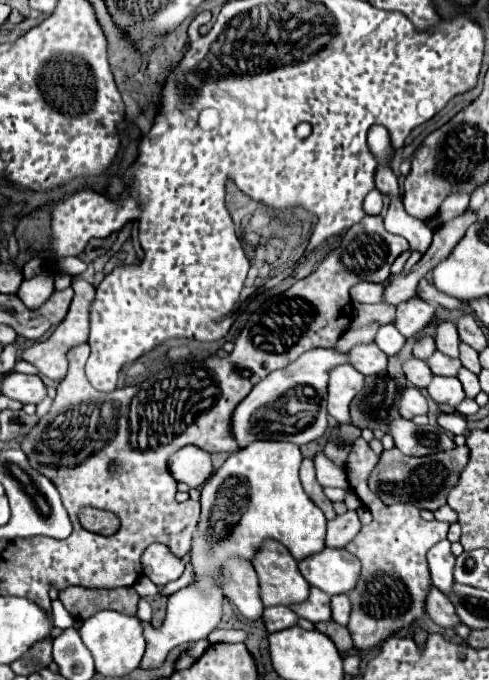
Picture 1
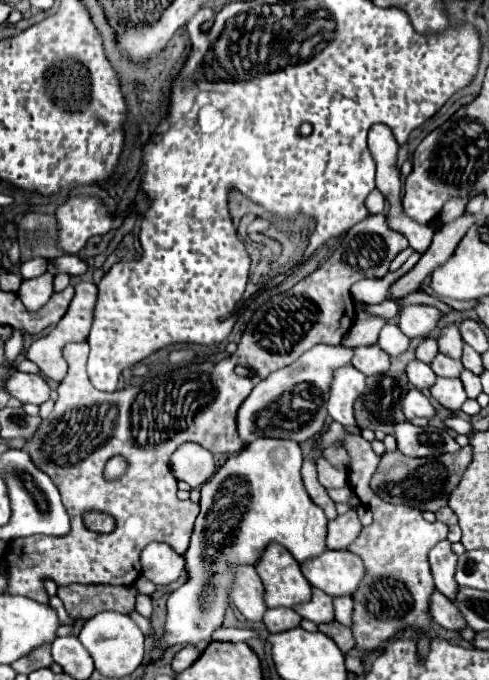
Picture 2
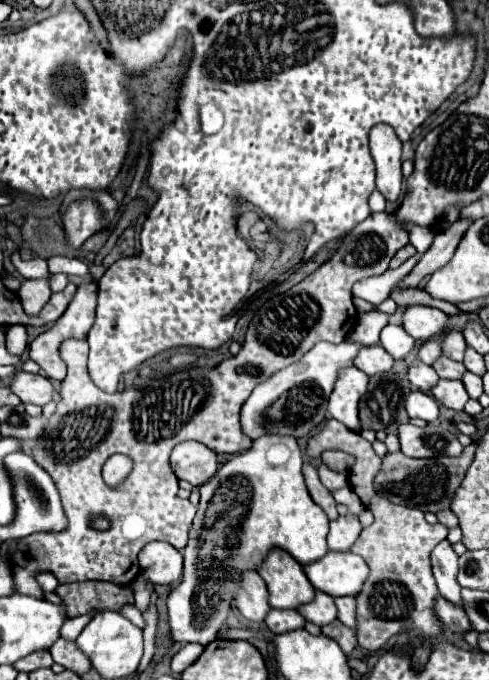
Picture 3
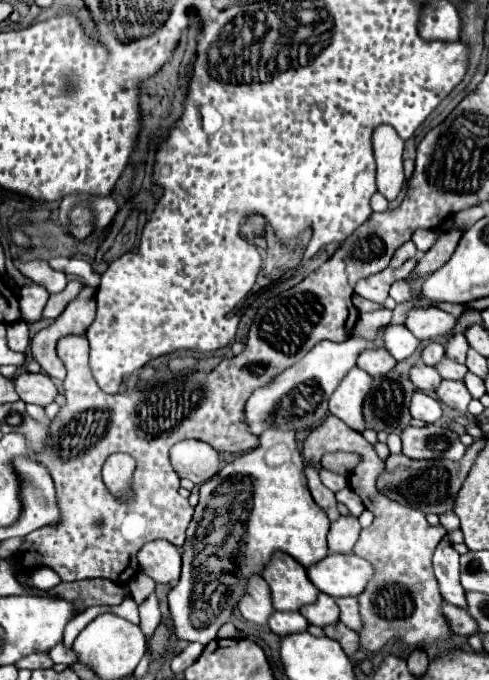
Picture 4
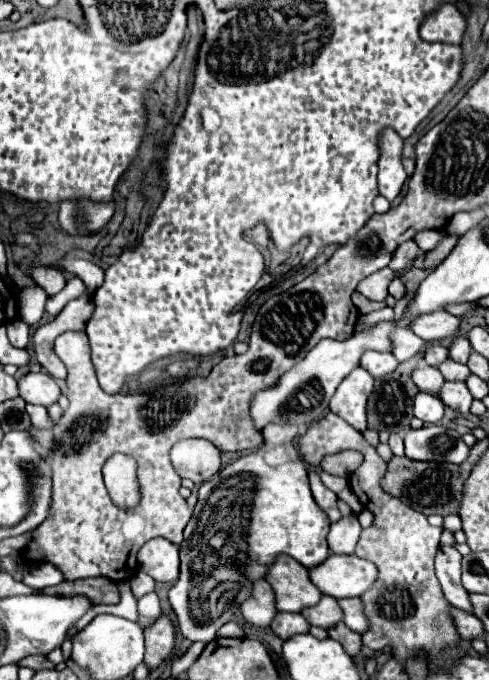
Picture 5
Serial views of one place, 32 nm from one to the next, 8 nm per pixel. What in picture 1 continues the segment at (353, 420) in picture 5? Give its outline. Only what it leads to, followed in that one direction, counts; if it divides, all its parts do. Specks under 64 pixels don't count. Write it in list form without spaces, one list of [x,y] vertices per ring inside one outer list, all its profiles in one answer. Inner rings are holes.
[[[338,364],[330,370],[328,380],[328,414],[338,422],[350,422],[348,406],[364,386],[364,376],[350,364]]]

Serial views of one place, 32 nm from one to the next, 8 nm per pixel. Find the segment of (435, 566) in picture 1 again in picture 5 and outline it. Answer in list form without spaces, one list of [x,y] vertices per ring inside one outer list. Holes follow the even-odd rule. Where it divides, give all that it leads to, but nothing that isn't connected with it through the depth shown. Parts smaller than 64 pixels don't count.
[[[442,544],[436,552],[434,566],[436,566],[436,576],[440,580],[444,598],[452,606],[470,612],[472,604],[468,600],[468,592],[460,584],[460,552],[454,546]]]

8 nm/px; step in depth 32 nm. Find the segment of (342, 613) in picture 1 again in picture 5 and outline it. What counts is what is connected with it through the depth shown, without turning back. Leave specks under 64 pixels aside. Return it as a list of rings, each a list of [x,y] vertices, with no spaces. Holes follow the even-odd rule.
[[[342,598],[338,600],[342,612],[344,612],[344,624],[362,634],[364,628],[368,628],[368,620],[364,620],[364,612],[362,612],[362,604],[360,604],[360,598]]]

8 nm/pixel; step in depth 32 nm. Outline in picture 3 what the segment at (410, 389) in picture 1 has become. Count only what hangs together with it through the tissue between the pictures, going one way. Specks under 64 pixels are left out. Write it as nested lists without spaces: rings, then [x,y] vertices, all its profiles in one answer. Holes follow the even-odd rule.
[[[412,390],[406,398],[406,412],[410,418],[422,418],[426,422],[432,422],[438,418],[438,404],[432,400],[432,396]]]

